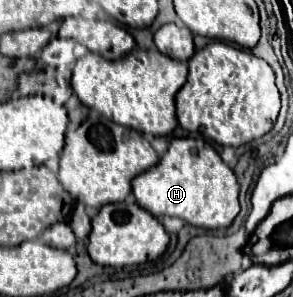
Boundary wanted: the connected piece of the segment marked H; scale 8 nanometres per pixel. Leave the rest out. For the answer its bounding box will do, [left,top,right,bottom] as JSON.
[133,138,239,228]

